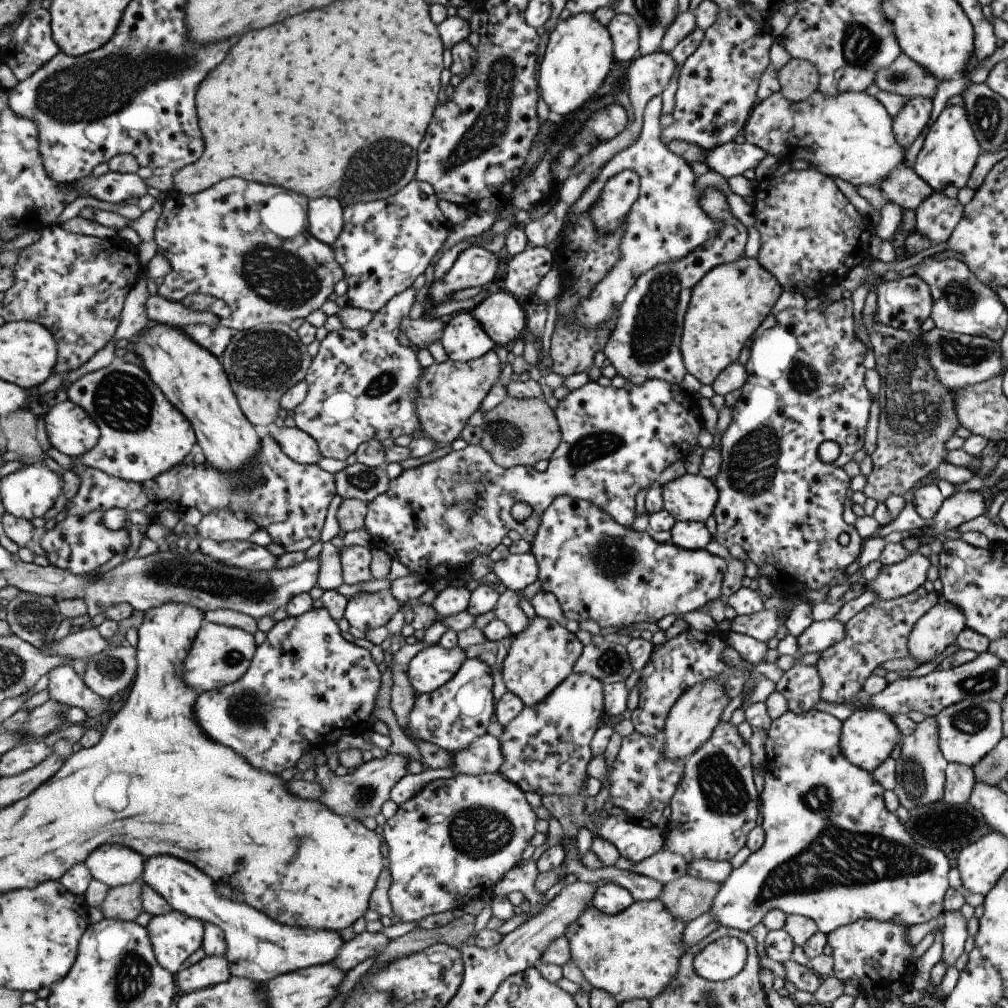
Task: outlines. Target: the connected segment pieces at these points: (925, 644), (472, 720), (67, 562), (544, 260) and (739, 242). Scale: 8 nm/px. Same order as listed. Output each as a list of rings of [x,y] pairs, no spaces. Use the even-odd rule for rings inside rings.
[[[950,602],[935,603],[915,622],[907,639],[909,657],[925,662],[952,644],[966,626],[963,611]]]
[[[479,658],[465,659],[459,670],[451,677],[449,682],[441,685],[430,693],[416,695],[413,707],[409,712],[409,730],[421,740],[436,744],[449,754],[453,751],[465,749],[475,737],[487,734],[487,725],[494,716],[494,699],[491,695],[491,669],[489,665]]]
[[[93,511],[86,515],[69,515],[46,531],[39,544],[50,564],[74,575],[88,575],[97,571],[105,562],[113,560],[113,556],[127,552],[127,548],[131,546],[129,530],[124,527],[111,530],[105,524],[105,513],[106,511]]]
[[[526,247],[506,262],[503,290],[515,296],[532,296],[539,280],[551,269],[553,255],[546,247]]]
[[[705,187],[698,198],[699,208],[712,220],[722,221],[720,229],[714,237],[708,238],[700,246],[696,246],[679,260],[662,262],[650,268],[646,273],[640,274],[620,304],[613,319],[613,326],[607,342],[603,345],[604,358],[609,360],[616,374],[621,375],[626,381],[634,385],[642,385],[649,379],[659,379],[669,384],[678,385],[686,373],[680,353],[680,334],[684,314],[690,299],[691,289],[716,266],[738,261],[744,256],[744,246],[748,232],[743,224],[729,211],[725,196],[716,187]]]

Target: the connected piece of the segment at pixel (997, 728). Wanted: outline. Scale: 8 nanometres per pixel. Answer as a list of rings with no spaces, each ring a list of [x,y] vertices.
[[[967,693],[963,700],[943,708],[934,716],[938,747],[946,763],[974,767],[1002,738],[1001,705]]]

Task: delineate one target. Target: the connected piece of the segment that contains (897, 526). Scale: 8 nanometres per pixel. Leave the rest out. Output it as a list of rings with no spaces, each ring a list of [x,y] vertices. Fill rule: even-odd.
[[[929,476],[921,479],[917,484],[915,484],[913,489],[909,489],[905,494],[903,494],[904,506],[901,512],[897,514],[897,518],[891,520],[888,524],[880,526],[876,532],[877,537],[883,539],[887,534],[892,531],[907,531],[910,529],[924,529],[931,526],[933,523],[932,518],[925,520],[917,514],[914,506],[912,504],[912,492],[919,486],[925,483],[935,484]]]

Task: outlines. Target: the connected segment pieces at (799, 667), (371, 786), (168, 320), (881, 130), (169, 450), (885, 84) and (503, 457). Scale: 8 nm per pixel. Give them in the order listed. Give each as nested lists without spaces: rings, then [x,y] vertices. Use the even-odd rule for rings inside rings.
[[[795,663],[782,672],[775,691],[785,698],[790,711],[799,714],[813,709],[813,705],[820,700],[820,688],[821,681],[814,665]]]
[[[387,752],[382,758],[362,762],[353,774],[343,776],[335,775],[325,763],[317,765],[314,769],[315,777],[313,781],[320,784],[322,788],[322,793],[317,801],[343,818],[351,817],[360,822],[366,816],[377,816],[380,813],[381,804],[390,798],[391,787],[403,775],[407,774],[408,760],[409,758],[405,755]]]
[[[159,293],[151,295],[146,302],[147,314],[151,321],[186,327],[205,323],[206,325],[217,325],[219,319],[210,312],[193,312],[185,308],[180,302],[162,297]]]
[[[779,91],[765,96],[750,110],[741,130],[747,143],[759,147],[765,154],[775,156],[779,162],[805,160],[815,170],[831,178],[841,178],[854,187],[869,184],[879,187],[882,180],[895,167],[903,166],[904,148],[894,140],[892,133],[893,118],[881,103],[864,91],[854,93],[835,93],[833,96],[813,91],[809,98],[799,102],[788,101]]]
[[[115,358],[108,367],[87,373],[67,387],[65,392],[68,399],[82,406],[102,428],[102,438],[98,445],[78,461],[111,476],[140,483],[157,478],[181,463],[195,444],[193,426],[186,415],[167,398],[144,367],[139,368],[122,358]]]
[[[900,52],[889,66],[875,71],[872,84],[886,93],[893,93],[908,99],[915,97],[931,99],[939,81],[941,80]]]
[[[505,397],[495,408],[482,414],[482,435],[479,444],[500,467],[532,466],[539,460],[548,460],[560,441],[560,428],[553,411],[543,399],[516,399]]]

